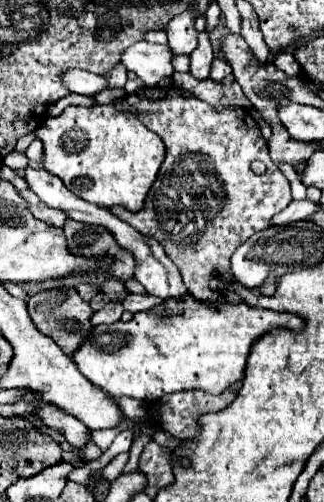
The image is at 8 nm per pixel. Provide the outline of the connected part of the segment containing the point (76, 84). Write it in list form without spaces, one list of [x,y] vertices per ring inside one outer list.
[[[72,69],[72,71],[64,71],[62,73],[62,83],[64,87],[68,87],[70,93],[78,93],[78,95],[94,95],[102,89],[106,89],[106,79],[82,69]]]

